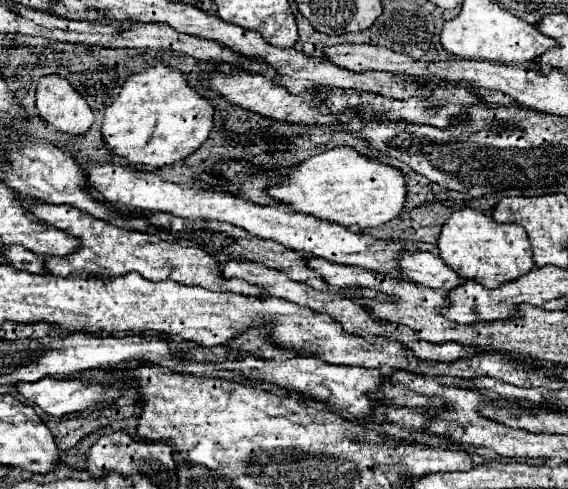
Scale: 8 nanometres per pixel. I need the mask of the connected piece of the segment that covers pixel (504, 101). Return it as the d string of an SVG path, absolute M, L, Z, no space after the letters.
M476 91L480 97L482 97L482 101L486 101L486 103L490 103L490 105L516 105L512 99L508 99L504 93L500 93L500 91Z

